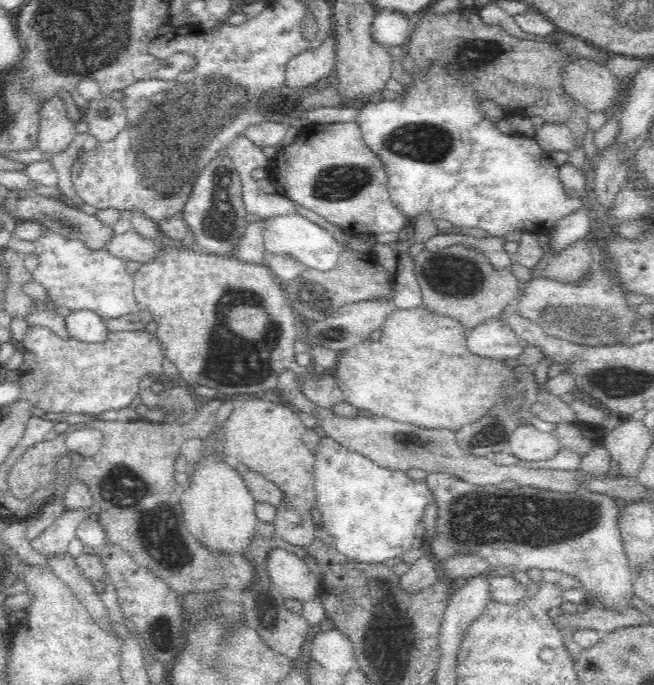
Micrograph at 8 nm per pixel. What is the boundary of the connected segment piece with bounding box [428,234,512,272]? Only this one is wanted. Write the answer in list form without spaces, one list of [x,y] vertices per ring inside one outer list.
[[[438,234],[438,236],[434,236],[430,240],[428,248],[432,252],[442,250],[446,246],[474,248],[474,250],[480,250],[482,254],[488,256],[490,268],[494,268],[494,272],[502,272],[502,270],[512,266],[512,254],[504,252],[504,242],[506,242],[506,238],[494,238],[494,236],[488,236],[488,238],[470,238],[470,236],[458,238],[458,236],[442,236],[442,234]]]

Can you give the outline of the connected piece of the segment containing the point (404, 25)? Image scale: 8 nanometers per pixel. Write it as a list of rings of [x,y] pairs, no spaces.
[[[380,12],[372,22],[372,40],[386,48],[406,44],[412,30],[414,20],[400,12]]]

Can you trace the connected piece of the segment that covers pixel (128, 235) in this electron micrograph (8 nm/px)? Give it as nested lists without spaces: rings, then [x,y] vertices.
[[[134,230],[124,232],[122,236],[114,236],[104,244],[104,250],[108,254],[118,256],[126,262],[140,262],[140,264],[152,260],[156,256],[156,248],[158,248],[158,244],[154,240],[142,238]]]

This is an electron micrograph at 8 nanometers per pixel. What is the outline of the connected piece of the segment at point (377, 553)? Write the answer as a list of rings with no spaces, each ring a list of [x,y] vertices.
[[[320,438],[320,448],[314,454],[314,458],[316,458],[314,464],[316,506],[322,512],[320,524],[332,536],[332,544],[340,554],[344,554],[348,560],[356,560],[360,566],[384,564],[384,562],[392,564],[404,558],[404,554],[408,554],[418,544],[418,540],[414,538],[416,530],[420,528],[418,518],[422,516],[424,506],[432,502],[432,494],[434,494],[430,492],[428,482],[418,482],[400,470],[380,468],[370,458],[344,448],[334,438]]]

